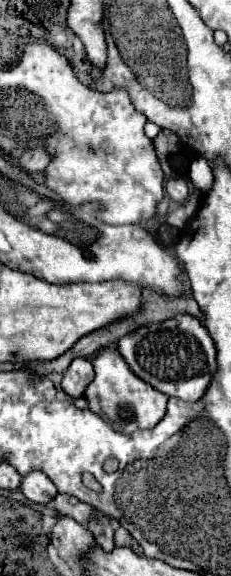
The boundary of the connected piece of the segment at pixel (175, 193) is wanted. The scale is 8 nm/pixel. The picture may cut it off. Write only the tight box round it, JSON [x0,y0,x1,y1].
[165,178,189,202]

